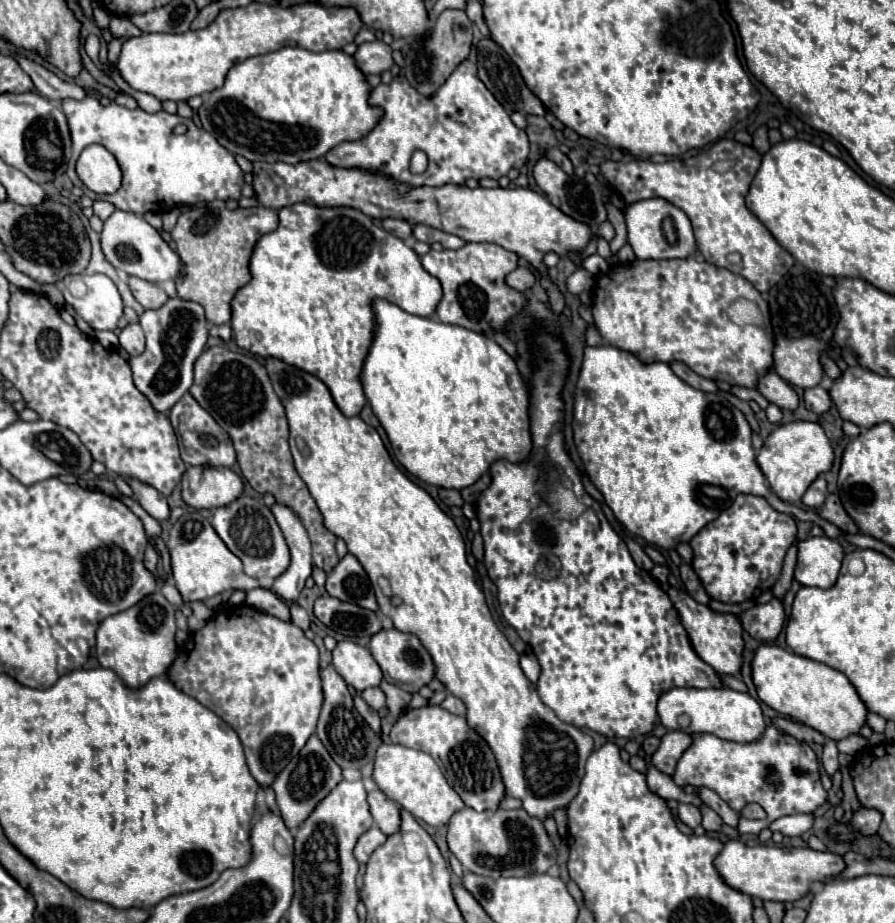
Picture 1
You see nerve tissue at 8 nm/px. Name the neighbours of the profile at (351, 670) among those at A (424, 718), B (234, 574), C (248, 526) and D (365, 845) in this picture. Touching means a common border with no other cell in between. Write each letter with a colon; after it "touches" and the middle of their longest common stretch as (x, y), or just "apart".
A: apart
B: apart
C: apart
D: apart

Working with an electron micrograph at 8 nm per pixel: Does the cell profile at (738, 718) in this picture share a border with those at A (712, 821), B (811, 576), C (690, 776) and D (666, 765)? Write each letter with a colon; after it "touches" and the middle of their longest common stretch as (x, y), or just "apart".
A: apart
B: apart
C: touches (730, 740)
D: touches (681, 730)

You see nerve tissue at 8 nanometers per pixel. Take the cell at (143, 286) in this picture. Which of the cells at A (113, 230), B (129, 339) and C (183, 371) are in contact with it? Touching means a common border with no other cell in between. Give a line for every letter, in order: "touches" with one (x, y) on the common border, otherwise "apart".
A: touches (144, 279)
B: apart
C: touches (160, 306)

